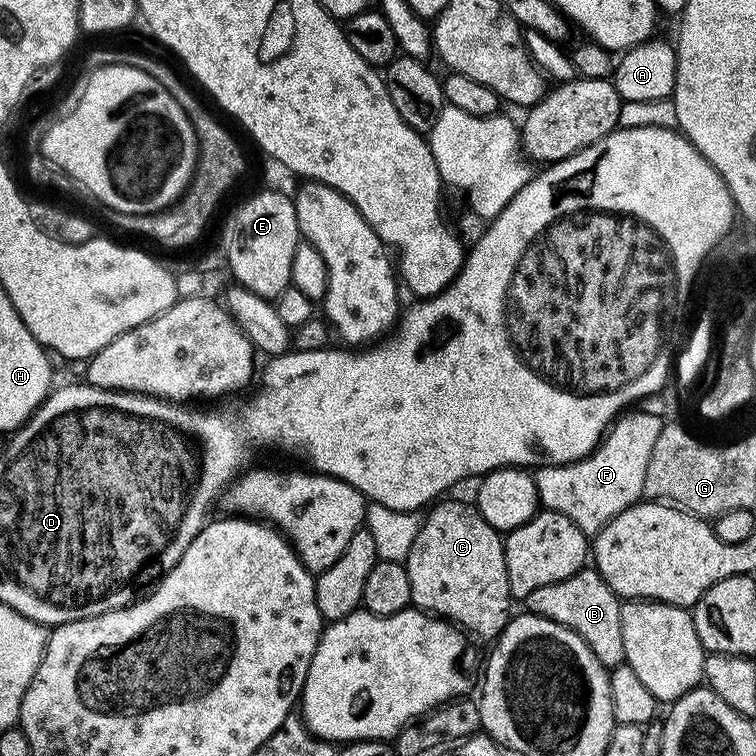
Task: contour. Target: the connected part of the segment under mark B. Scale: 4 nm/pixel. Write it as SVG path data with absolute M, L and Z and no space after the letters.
M585 566L575 572L570 578L562 582L554 582L550 586L542 586L534 590L522 601L523 607L531 615L545 616L578 634L590 650L594 650L594 658L602 662L602 666L609 670L624 663L626 646L622 643L622 614L619 596L606 586L602 574L598 574L595 567Z

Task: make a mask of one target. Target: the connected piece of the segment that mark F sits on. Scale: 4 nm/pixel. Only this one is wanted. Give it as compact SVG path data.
M636 410L625 411L612 421L608 431L604 433L600 443L590 455L575 460L573 464L550 464L535 469L536 489L541 505L547 511L557 512L570 518L570 522L574 522L574 526L578 526L578 530L582 530L589 538L603 530L606 522L622 514L622 510L640 503L644 496L650 450L654 450L654 442L658 442L658 434L662 434L666 420L664 416L655 416L643 410L632 411Z

